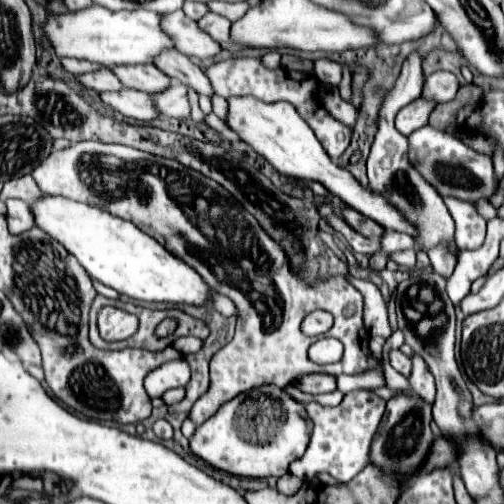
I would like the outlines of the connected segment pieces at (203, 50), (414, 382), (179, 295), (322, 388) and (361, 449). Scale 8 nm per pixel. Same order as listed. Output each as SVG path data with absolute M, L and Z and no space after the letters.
M175 10L171 14L161 16L161 30L173 38L173 44L181 54L185 56L197 56L201 60L217 56L221 52L221 46L209 38L199 26L183 14L183 10Z
M419 354L413 356L413 372L409 376L409 382L413 394L423 398L427 404L435 402L435 380Z
M61 196L39 198L31 206L31 212L37 228L63 244L93 278L115 288L119 294L147 302L187 302L195 306L209 302L211 288L201 276L131 222Z
M313 374L313 396L337 390L337 378L329 374Z
M357 390L357 392L349 392L343 398L343 402L335 408L321 406L319 402L309 402L307 414L315 424L311 442L307 452L291 464L289 472L305 482L315 480L317 474L323 474L323 472L333 476L339 482L353 480L369 464L369 446L385 414L385 400L373 392Z

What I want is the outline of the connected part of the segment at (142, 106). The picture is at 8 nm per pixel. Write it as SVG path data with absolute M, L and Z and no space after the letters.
M123 88L119 92L101 92L99 96L107 106L121 112L123 116L129 116L135 120L157 118L157 108L153 106L153 100L145 92Z

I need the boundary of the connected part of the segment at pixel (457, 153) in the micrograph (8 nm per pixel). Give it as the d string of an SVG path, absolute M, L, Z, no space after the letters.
M431 126L415 130L409 136L409 160L441 196L455 196L459 200L475 202L477 198L491 198L495 194L495 172L491 158L469 150L459 138L449 136L443 130Z

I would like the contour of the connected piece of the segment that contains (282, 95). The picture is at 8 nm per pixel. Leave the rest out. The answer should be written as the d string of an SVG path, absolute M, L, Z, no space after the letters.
M229 58L223 62L215 62L205 70L215 94L229 98L229 96L255 96L263 102L275 102L275 100L287 100L291 102L297 112L301 114L301 118L305 118L305 122L313 128L317 140L323 144L325 152L329 154L329 158L333 162L339 160L339 156L347 150L349 142L351 142L351 134L353 130L349 126L345 126L343 122L339 122L337 118L333 118L325 106L321 104L319 98L319 88L321 84L317 82L315 76L307 74L307 72L285 72L283 68L277 70L269 70L263 66L261 58Z

